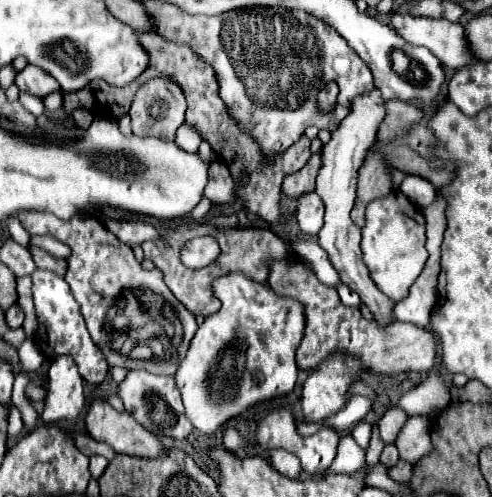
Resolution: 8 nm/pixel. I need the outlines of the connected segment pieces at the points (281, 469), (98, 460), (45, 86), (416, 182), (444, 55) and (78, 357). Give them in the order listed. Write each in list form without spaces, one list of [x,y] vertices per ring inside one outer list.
[[[273,449],[271,451],[271,465],[275,467],[275,471],[287,479],[299,479],[301,477],[301,465],[299,459],[287,451],[279,451]]]
[[[93,455],[93,457],[91,457],[89,469],[91,469],[91,475],[93,475],[95,479],[99,479],[99,477],[103,475],[105,467],[107,467],[107,459],[103,459],[103,457],[99,457],[99,455]]]
[[[27,65],[23,71],[17,73],[15,85],[19,87],[19,91],[29,91],[35,97],[45,97],[59,89],[59,83],[55,83],[55,79],[51,79],[51,75],[47,75],[43,69],[31,67],[31,65]]]
[[[407,175],[399,187],[403,191],[405,197],[409,197],[415,205],[419,205],[421,209],[425,209],[429,203],[433,203],[435,199],[435,187],[431,183],[427,183],[427,179],[419,177],[419,175]]]
[[[393,13],[391,27],[407,43],[427,47],[445,67],[459,69],[475,61],[475,57],[469,53],[469,47],[463,35],[465,29],[459,23],[451,23],[447,19]]]
[[[37,269],[33,275],[33,299],[35,299],[35,313],[37,313],[37,345],[41,353],[47,359],[55,359],[59,355],[71,355],[73,361],[79,367],[79,375],[91,383],[99,385],[105,381],[109,373],[109,363],[105,361],[105,355],[99,351],[99,347],[93,345],[89,331],[85,329],[83,317],[79,313],[79,307],[75,303],[75,297],[71,295],[71,289],[67,283],[63,283],[63,277]]]

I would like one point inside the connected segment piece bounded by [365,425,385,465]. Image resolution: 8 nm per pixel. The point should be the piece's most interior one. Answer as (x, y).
(375, 447)

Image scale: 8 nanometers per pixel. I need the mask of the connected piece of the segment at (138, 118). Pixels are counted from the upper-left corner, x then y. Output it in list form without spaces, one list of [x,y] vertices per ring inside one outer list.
[[[151,79],[149,83],[145,83],[135,93],[133,105],[129,109],[129,117],[131,117],[133,135],[157,137],[157,139],[163,139],[163,141],[173,141],[175,131],[185,121],[185,99],[183,99],[181,87],[175,85],[175,83],[169,83],[169,79]]]

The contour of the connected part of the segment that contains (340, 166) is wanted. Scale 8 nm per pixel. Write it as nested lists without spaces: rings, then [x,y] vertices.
[[[379,89],[371,91],[371,95],[363,95],[363,97],[355,99],[353,111],[349,113],[349,117],[343,119],[339,129],[333,133],[331,141],[323,147],[323,167],[318,172],[317,189],[315,189],[317,195],[321,195],[321,199],[325,203],[325,225],[319,231],[319,245],[329,253],[329,261],[337,269],[341,281],[347,283],[361,297],[361,301],[369,307],[369,311],[379,327],[387,327],[395,321],[395,317],[393,317],[395,301],[391,301],[387,295],[383,295],[371,281],[369,271],[367,271],[365,263],[361,261],[361,249],[359,249],[361,231],[351,221],[349,211],[353,209],[353,203],[355,203],[357,171],[363,165],[367,149],[375,141],[375,135],[377,135],[379,123],[383,121],[383,115],[385,115],[385,107],[383,107]]]

